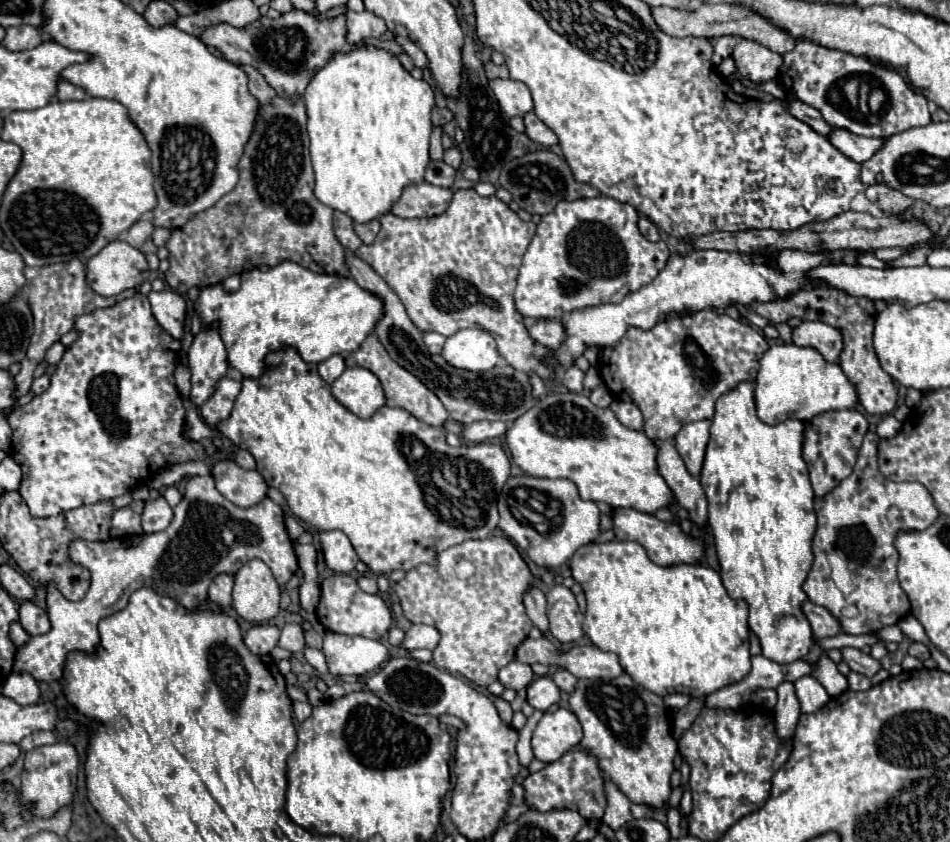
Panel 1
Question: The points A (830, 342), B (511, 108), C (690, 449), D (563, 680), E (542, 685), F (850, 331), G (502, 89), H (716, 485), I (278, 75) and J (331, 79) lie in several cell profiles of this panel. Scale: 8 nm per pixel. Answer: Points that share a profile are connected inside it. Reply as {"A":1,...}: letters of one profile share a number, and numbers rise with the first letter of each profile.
{"A":1,"B":2,"C":3,"D":4,"E":5,"F":6,"G":2,"H":7,"I":8,"J":9}

